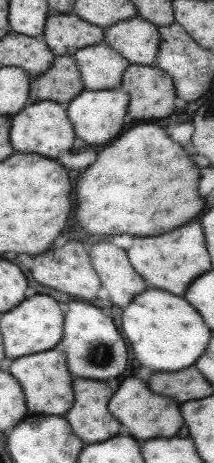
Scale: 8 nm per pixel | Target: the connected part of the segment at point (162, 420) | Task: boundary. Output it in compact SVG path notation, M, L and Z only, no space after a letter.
M130 376L120 382L118 390L112 394L108 402L108 412L122 424L118 434L130 434L132 438L146 440L146 438L170 438L182 428L182 418L178 412L178 404L166 396L156 396L142 386L142 380Z

